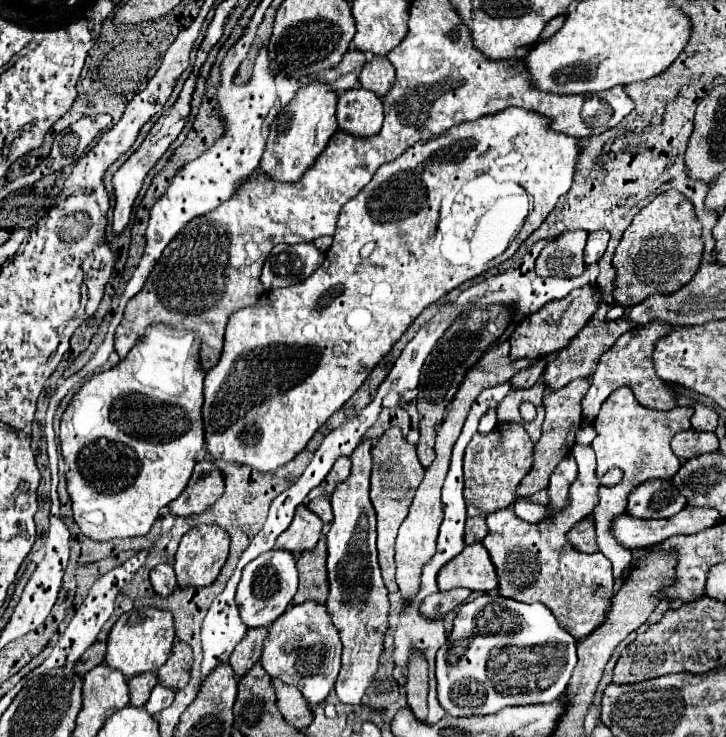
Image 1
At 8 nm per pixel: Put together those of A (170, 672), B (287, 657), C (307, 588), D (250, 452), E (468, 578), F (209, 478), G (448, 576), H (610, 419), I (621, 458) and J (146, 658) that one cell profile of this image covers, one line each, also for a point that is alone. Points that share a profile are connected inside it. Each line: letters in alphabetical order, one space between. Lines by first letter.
A
B
C
D
E G
F
H I
J

